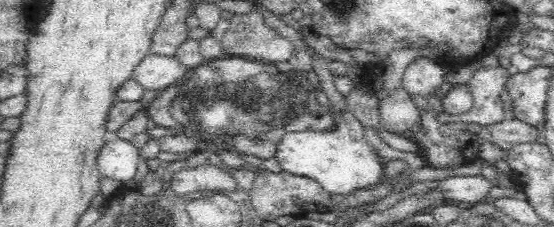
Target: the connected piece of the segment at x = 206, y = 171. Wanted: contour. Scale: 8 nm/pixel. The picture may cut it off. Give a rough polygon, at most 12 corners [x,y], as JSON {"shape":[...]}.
{"shape":[[217,165],[181,169],[168,180],[177,195],[235,191],[235,179]]}

